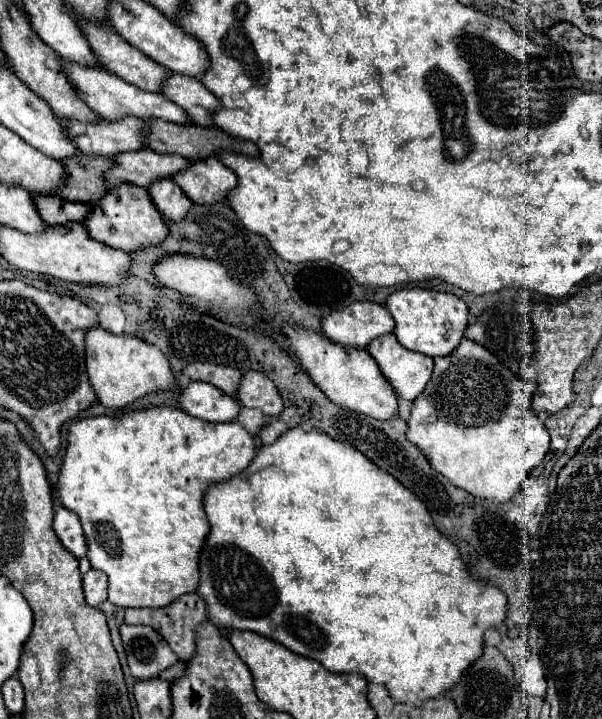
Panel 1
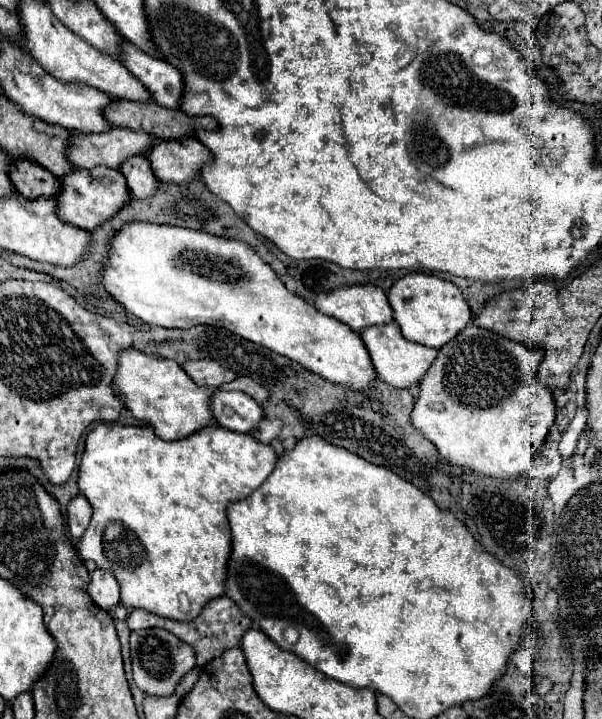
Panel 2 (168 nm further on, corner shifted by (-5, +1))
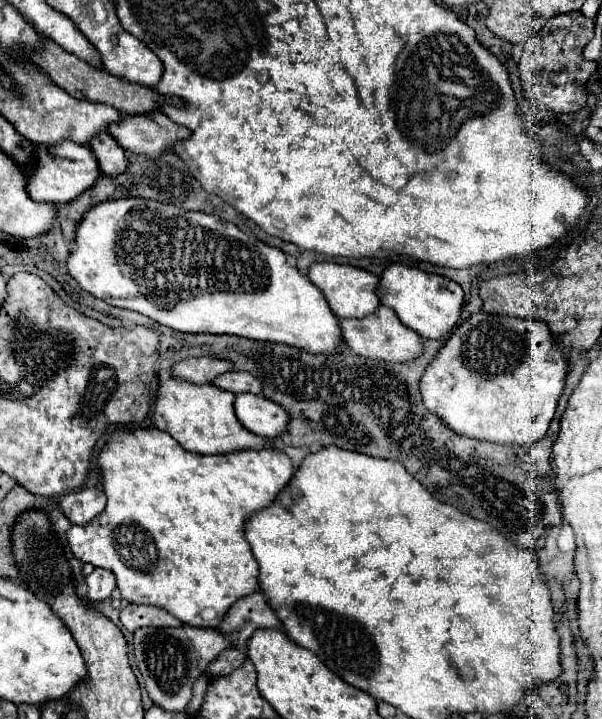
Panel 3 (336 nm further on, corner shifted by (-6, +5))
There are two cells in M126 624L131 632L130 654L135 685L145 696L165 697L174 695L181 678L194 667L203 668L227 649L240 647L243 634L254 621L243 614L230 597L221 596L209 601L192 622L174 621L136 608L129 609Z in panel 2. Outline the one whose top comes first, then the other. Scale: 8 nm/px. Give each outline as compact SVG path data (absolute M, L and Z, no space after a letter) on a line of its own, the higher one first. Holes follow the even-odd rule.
M221 596L207 603L204 610L192 622L174 621L166 617L158 617L145 609L129 609L129 616L126 624L130 632L149 628L161 628L170 631L182 642L190 645L196 654L196 666L203 668L212 659L221 656L227 649L240 647L243 634L254 625L254 621L241 612L237 603L233 602L230 597Z
M149 628L132 631L130 646L133 679L135 685L145 693L145 696L165 697L174 695L181 678L196 667L196 654L194 654L191 646L165 629Z

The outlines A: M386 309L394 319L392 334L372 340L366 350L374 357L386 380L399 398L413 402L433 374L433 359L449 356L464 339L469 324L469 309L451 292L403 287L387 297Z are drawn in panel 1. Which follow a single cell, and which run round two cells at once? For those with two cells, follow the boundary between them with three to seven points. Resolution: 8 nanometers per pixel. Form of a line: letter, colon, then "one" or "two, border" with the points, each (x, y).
A: two, border (393, 332), (393, 335), (401, 345), (423, 353), (432, 359)

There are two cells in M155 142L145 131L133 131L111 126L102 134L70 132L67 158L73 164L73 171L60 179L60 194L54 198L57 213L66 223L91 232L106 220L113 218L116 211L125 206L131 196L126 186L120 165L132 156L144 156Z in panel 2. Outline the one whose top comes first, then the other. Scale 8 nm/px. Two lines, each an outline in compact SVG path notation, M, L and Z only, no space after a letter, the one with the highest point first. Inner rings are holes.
M111 126L102 134L82 134L70 132L67 158L74 167L82 170L92 170L92 167L105 166L113 170L120 170L120 165L132 156L144 156L155 142L145 131L133 131L123 127Z
M105 166L92 167L92 170L74 167L73 171L60 179L60 183L60 194L54 198L57 213L66 223L88 232L99 228L106 220L113 218L116 211L125 206L132 197L121 171Z

